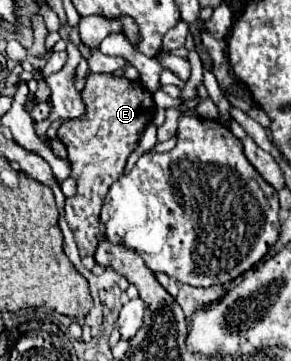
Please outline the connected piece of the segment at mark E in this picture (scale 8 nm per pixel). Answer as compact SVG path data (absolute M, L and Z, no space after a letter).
M97 75L87 77L85 89L81 91L87 113L85 121L65 121L57 131L57 139L65 143L71 163L71 177L77 181L77 193L65 201L65 219L75 235L81 257L93 255L103 233L99 229L99 211L105 199L105 193L113 181L123 175L127 157L133 151L133 145L139 143L143 127L153 119L155 103L151 93L125 77Z

